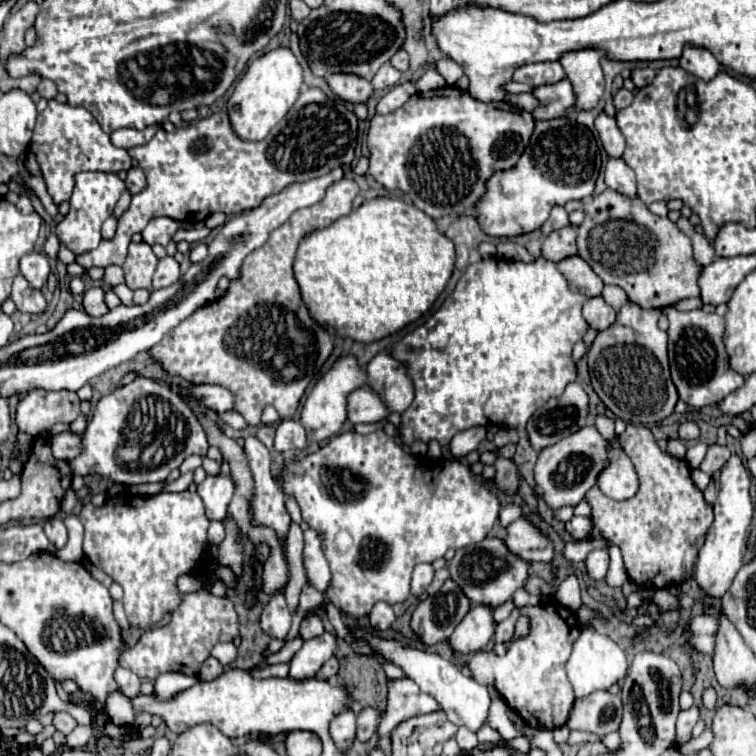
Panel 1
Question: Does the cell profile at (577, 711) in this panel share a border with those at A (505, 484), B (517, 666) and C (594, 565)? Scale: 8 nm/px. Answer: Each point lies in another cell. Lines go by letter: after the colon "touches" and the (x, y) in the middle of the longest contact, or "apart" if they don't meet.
A: apart
B: touches (569, 712)
C: apart

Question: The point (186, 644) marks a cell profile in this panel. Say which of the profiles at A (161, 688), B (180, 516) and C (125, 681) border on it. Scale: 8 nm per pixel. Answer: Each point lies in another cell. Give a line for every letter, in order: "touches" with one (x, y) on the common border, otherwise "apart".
A: touches (177, 672)
B: touches (179, 604)
C: touches (132, 671)

